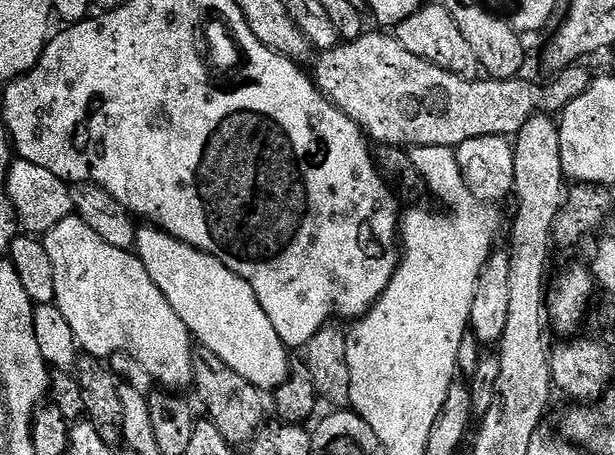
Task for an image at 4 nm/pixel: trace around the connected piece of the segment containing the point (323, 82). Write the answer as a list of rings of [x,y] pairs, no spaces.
[[[375,30],[365,32],[356,41],[341,43],[318,56],[312,77],[316,87],[326,97],[363,128],[365,135],[379,145],[411,148],[415,146],[444,146],[457,148],[470,138],[486,136],[511,137],[535,114],[556,116],[563,112],[578,94],[588,88],[590,75],[584,66],[565,68],[555,73],[553,84],[542,86],[528,82],[524,76],[510,79],[477,78],[466,80],[428,60],[411,54],[393,35]]]

